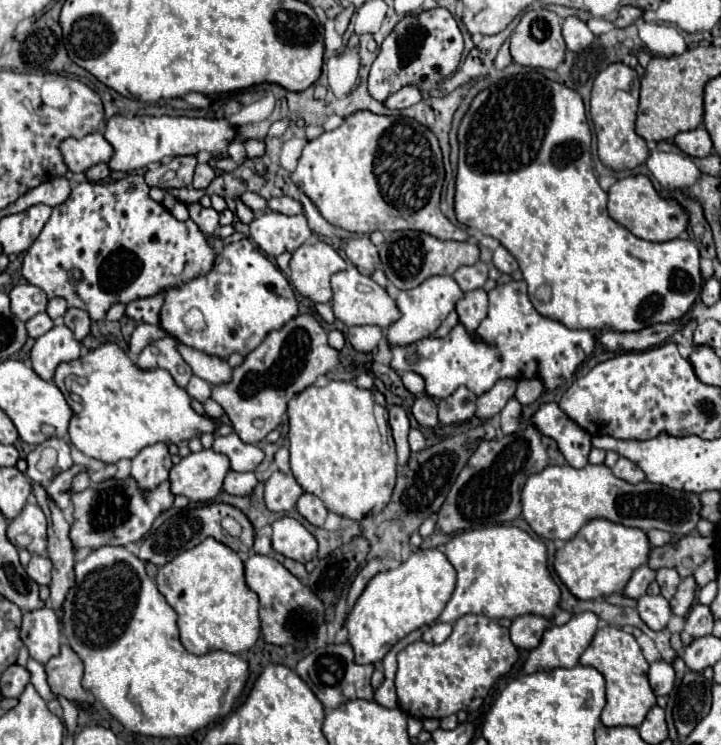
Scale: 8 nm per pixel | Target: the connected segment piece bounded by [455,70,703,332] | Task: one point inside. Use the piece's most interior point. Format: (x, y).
(525, 177)

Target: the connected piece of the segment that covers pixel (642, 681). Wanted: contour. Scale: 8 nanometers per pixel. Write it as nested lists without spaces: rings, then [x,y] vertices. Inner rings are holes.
[[[605,626],[597,630],[589,648],[581,654],[581,666],[591,666],[599,670],[607,682],[607,704],[601,712],[601,722],[605,726],[639,726],[645,714],[655,704],[655,694],[647,682],[649,664],[645,662],[637,640],[615,626]]]

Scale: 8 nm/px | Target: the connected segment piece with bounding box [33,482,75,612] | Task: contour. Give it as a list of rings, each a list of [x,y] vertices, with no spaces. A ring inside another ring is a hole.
[[[33,484],[33,494],[37,498],[37,504],[41,506],[41,510],[47,516],[49,522],[49,558],[53,562],[53,582],[51,582],[51,608],[55,612],[61,612],[61,604],[69,592],[69,588],[73,586],[75,574],[73,574],[73,544],[69,540],[69,522],[65,520],[61,508],[53,502],[53,498],[49,498],[47,490],[41,484]]]

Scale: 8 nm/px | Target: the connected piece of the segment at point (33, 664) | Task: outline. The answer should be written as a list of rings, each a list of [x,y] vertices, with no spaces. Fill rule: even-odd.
[[[29,658],[29,662],[27,662],[27,666],[25,666],[25,668],[27,668],[27,670],[29,670],[29,674],[31,674],[31,684],[35,686],[35,690],[37,690],[41,696],[57,698],[57,696],[53,696],[53,694],[51,694],[49,684],[47,684],[47,676],[45,676],[45,670],[43,670],[43,666],[41,666],[37,660]]]

